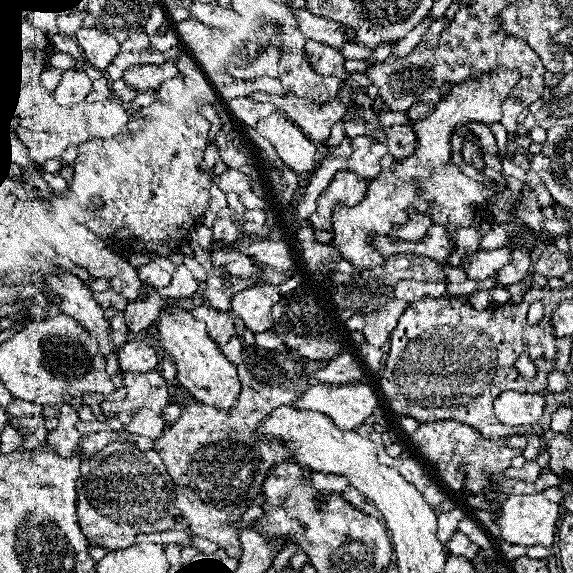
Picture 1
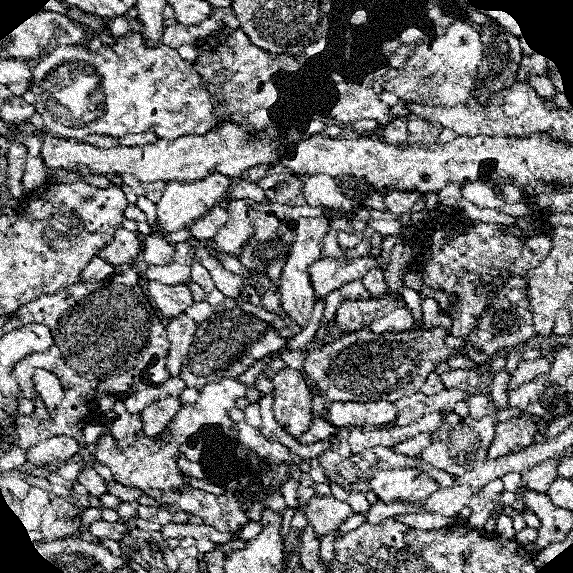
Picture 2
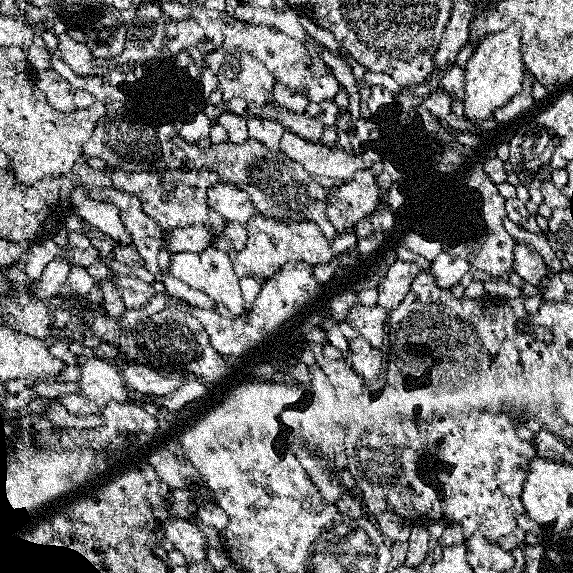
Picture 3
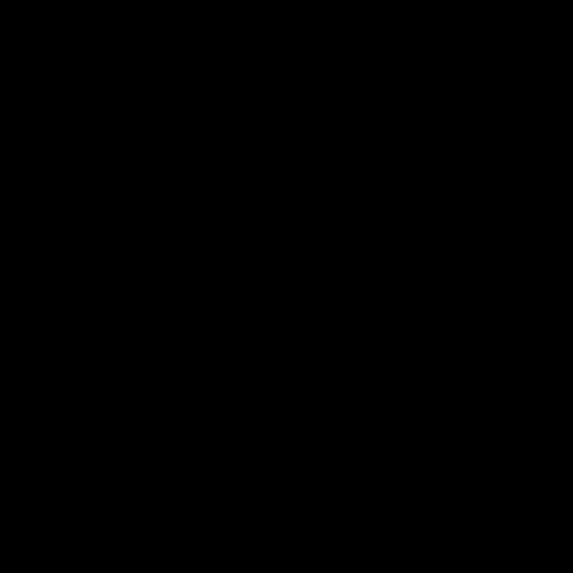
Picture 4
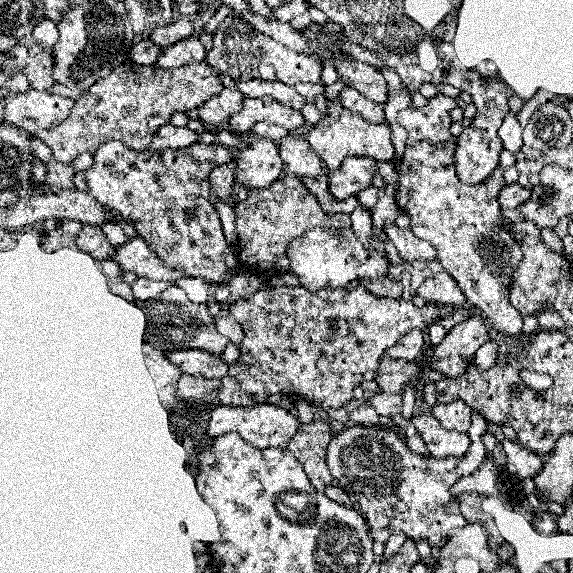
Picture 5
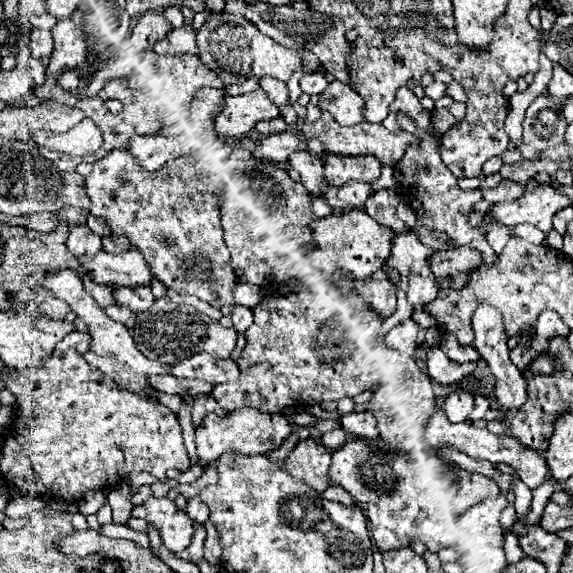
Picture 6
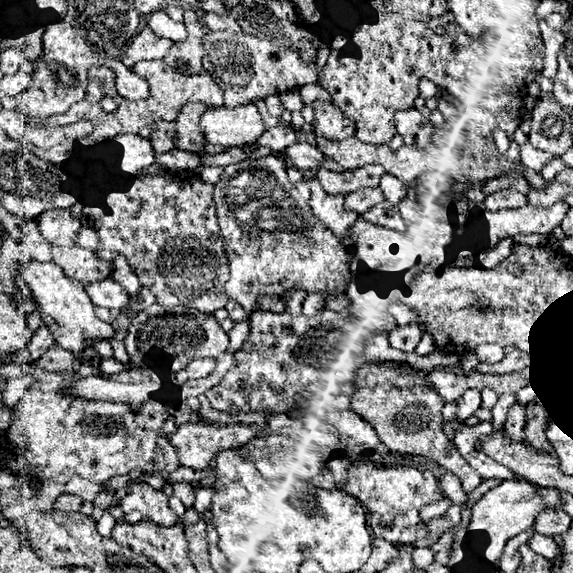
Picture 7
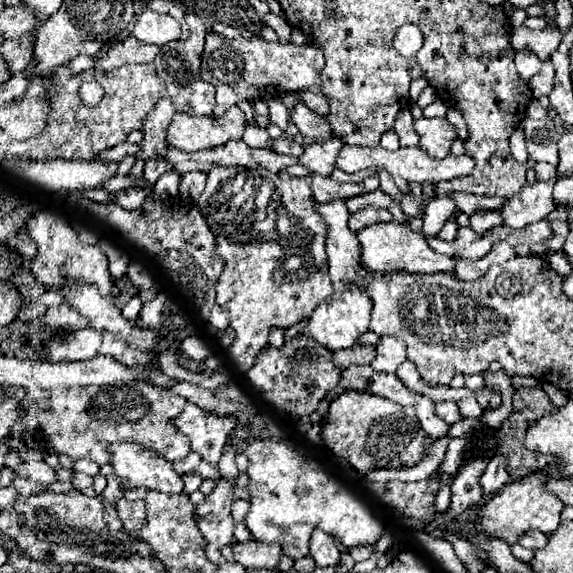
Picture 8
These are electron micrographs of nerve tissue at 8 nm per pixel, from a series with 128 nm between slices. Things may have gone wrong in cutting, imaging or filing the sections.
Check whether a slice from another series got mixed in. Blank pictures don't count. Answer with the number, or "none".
none

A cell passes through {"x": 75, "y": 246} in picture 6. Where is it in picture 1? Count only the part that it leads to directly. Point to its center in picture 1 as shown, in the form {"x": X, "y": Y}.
{"x": 157, "y": 278}

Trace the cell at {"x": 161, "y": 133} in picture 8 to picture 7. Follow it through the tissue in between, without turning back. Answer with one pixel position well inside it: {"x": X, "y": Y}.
{"x": 189, "y": 137}

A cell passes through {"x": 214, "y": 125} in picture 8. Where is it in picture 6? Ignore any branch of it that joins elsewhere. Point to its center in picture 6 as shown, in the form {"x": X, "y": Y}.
{"x": 241, "y": 114}

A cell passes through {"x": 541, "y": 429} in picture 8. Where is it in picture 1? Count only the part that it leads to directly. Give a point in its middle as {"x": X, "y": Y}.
{"x": 528, "y": 520}

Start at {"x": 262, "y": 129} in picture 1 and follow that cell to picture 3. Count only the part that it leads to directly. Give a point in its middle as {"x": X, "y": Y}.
{"x": 316, "y": 158}

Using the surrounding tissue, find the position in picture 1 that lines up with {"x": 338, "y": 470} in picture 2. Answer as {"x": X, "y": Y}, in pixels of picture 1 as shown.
{"x": 347, "y": 116}

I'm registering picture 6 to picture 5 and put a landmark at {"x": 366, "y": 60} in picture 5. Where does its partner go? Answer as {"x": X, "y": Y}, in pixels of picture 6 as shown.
{"x": 360, "y": 54}

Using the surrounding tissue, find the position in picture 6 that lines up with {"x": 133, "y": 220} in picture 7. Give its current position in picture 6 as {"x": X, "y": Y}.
{"x": 139, "y": 220}

